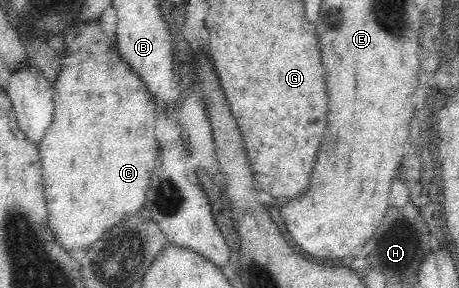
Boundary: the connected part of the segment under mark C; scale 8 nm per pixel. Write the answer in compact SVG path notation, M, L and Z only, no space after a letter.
M97 20L76 25L64 31L64 41L68 52L67 56L62 57L62 70L59 72L57 81L54 85L54 112L52 124L45 132L45 137L41 140L38 152L41 158L42 176L44 181L44 194L48 212L48 227L54 235L54 240L61 245L63 251L70 256L73 251L89 251L95 243L99 243L109 231L113 231L113 227L119 227L121 223L125 223L125 219L129 216L141 215L142 207L145 206L146 193L149 182L158 164L157 140L155 140L155 122L157 121L158 105L155 104L153 96L149 94L149 90L145 90L145 84L141 82L141 78L137 77L137 73L131 70L131 66L121 60L117 49L109 51L109 39L103 30L99 28Z

